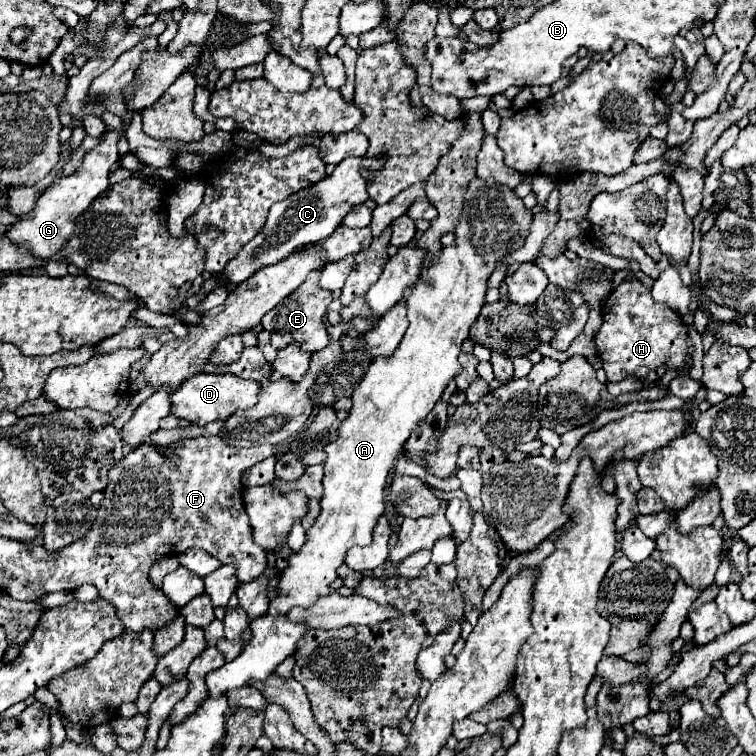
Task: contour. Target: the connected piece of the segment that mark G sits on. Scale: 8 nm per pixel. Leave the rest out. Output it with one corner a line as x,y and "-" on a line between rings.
109,130
101,140
101,144
97,144
93,150
89,150
89,154
85,154
81,168
75,174
49,186
41,194
35,208
29,214
19,216
19,220
9,226
9,230
5,232
5,238
11,240
15,246
27,248
33,256
41,260
49,260
57,256
71,240
77,218
83,212
87,212
91,202
109,186
109,168
119,160
117,140
119,140
119,134
115,130

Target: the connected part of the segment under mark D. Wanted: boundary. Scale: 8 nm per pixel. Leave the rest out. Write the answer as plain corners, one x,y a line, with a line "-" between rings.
195,374
193,378
185,380
179,390
171,394
173,414
179,418
187,418
193,424
205,426
215,420
225,420
239,408
251,408
259,402
261,384
255,380
245,380
235,374

